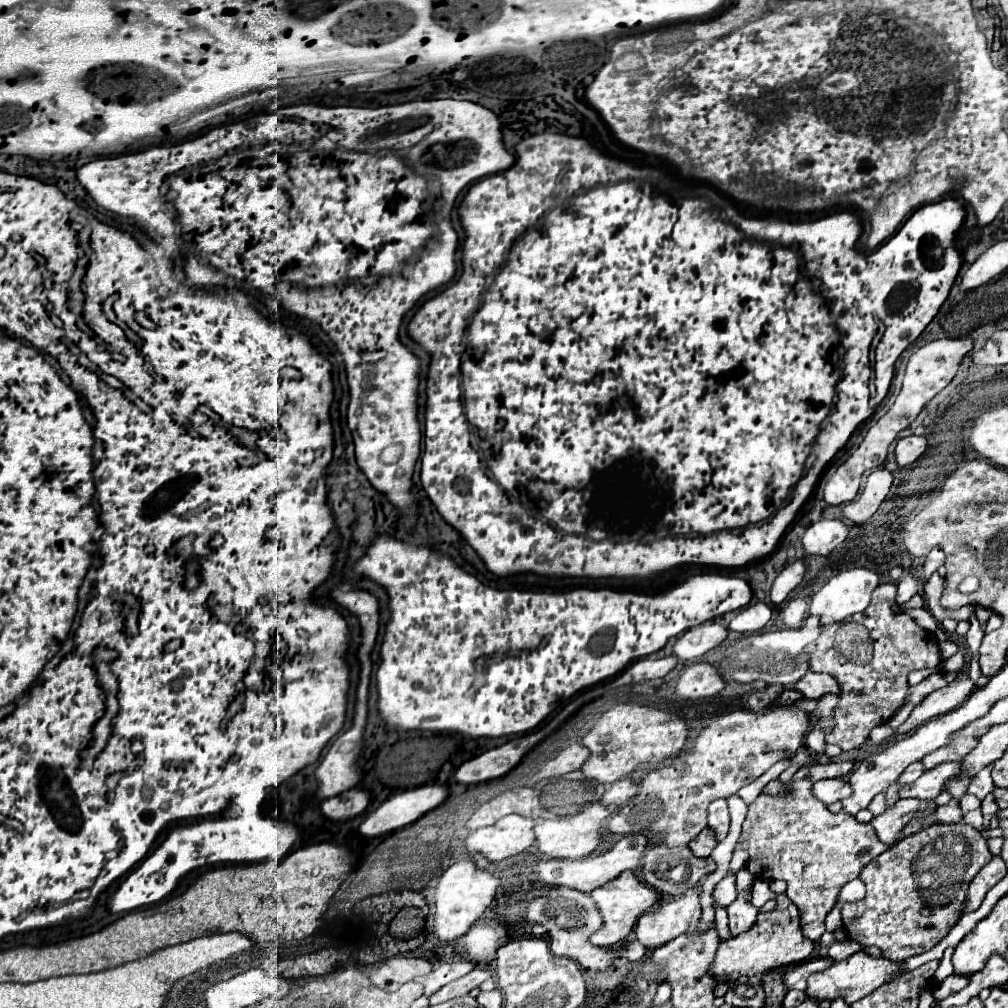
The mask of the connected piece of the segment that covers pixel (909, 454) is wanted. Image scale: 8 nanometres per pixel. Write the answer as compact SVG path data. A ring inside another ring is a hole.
M909 435L909 437L899 439L897 445L895 445L895 461L897 461L897 465L899 467L911 465L915 459L919 459L923 455L925 447L927 447L927 441L921 435Z

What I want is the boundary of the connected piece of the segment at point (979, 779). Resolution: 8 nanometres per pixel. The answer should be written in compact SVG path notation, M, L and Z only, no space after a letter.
M991 765L983 767L983 769L981 769L973 779L971 779L967 793L975 795L975 797L979 797L979 799L983 799L987 793L991 793L991 791L995 789L995 785L993 785L989 773L991 773Z

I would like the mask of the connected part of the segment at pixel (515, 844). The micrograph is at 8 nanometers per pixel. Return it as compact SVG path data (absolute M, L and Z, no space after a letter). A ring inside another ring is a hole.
M507 815L495 825L475 829L463 839L463 851L481 853L487 861L503 861L533 843L533 819Z

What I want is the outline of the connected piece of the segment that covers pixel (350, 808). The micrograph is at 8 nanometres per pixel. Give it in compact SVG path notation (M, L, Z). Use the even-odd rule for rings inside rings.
M349 789L335 797L323 799L319 803L319 809L329 819L351 819L351 817L359 815L367 807L367 803L369 803L369 797L365 791Z

